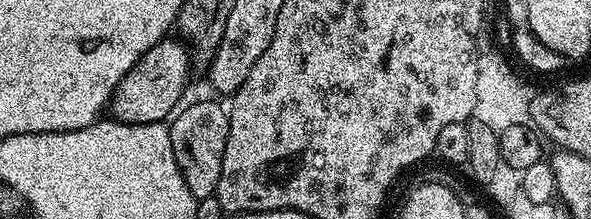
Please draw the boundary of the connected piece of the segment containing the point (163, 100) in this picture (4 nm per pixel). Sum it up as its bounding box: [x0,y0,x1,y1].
[110,39,190,125]

